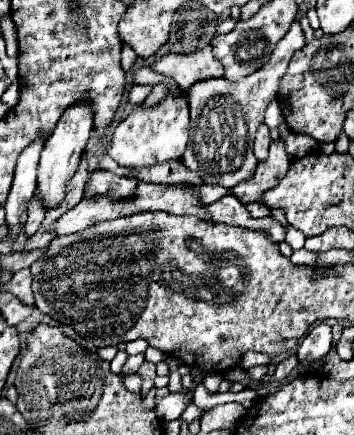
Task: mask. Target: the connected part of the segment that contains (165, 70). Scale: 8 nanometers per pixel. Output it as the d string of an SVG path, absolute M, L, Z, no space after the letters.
M205 46L203 50L191 54L165 54L151 64L151 70L175 78L183 92L187 92L199 80L223 76L221 62L213 58L211 46Z

